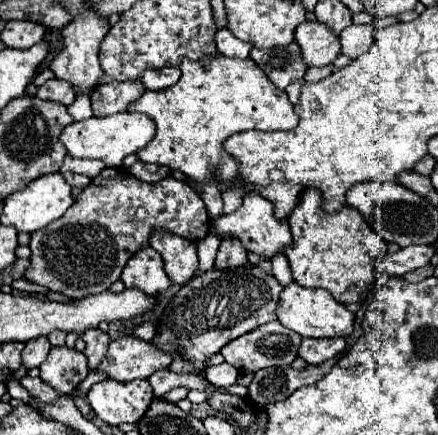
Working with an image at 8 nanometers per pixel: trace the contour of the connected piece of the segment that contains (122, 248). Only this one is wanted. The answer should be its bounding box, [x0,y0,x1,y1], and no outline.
[25,166,209,300]

